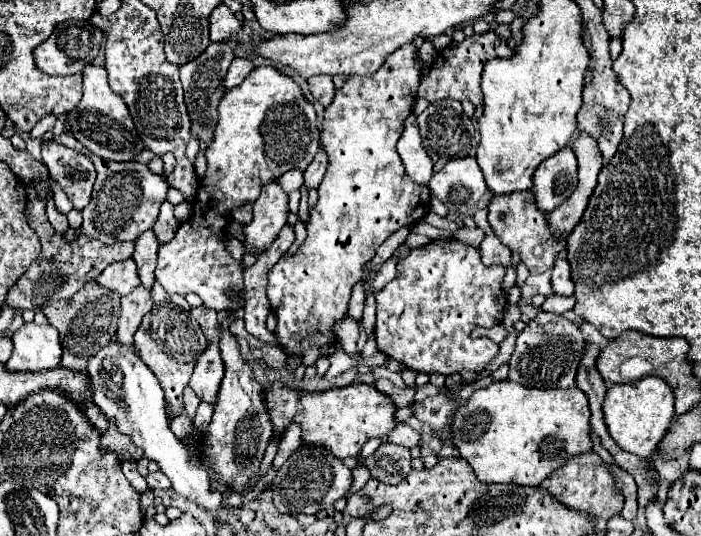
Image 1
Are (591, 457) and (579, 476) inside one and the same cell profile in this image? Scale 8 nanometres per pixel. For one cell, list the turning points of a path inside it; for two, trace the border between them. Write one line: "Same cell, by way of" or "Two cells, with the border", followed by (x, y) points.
Same cell, by way of (587, 468)

